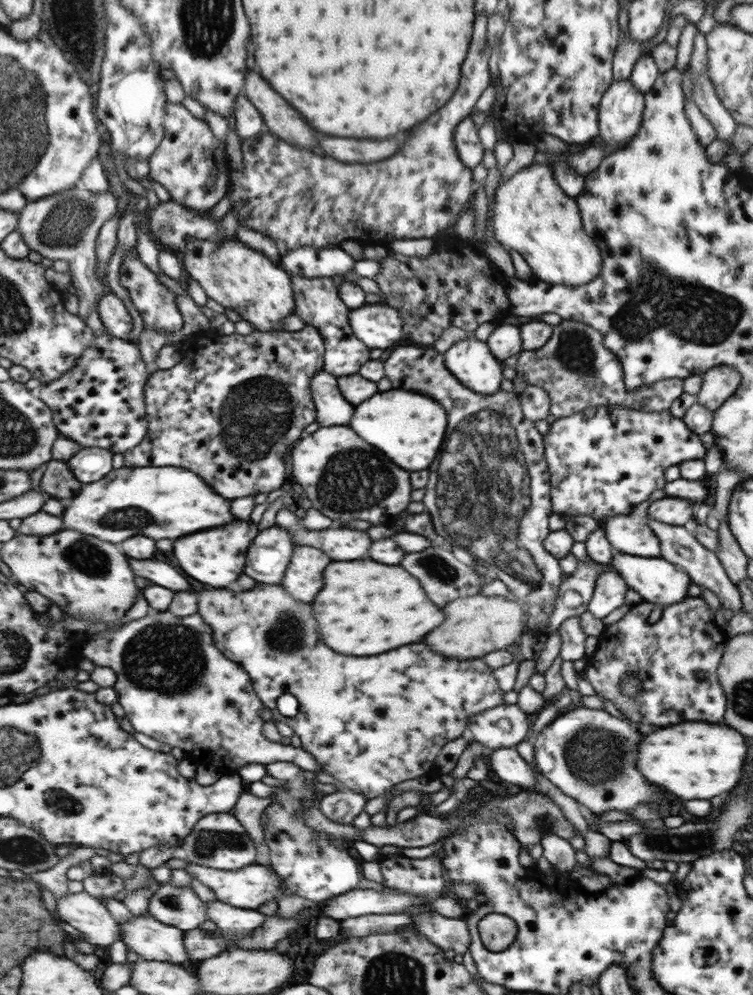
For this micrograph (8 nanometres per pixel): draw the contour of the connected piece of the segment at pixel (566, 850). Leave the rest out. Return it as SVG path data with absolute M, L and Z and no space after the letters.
M552 831L542 835L541 845L543 846L544 858L550 862L553 870L558 873L561 871L572 872L575 866L578 865L572 845Z

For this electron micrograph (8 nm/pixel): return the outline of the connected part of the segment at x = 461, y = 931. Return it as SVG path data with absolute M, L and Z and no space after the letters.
M433 910L412 916L410 925L434 944L446 950L454 950L456 954L463 955L469 951L471 934L466 917L448 918Z

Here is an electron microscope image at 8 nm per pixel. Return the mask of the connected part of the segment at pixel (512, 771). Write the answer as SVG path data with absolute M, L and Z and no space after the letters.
M516 746L486 750L491 772L500 780L512 784L518 790L534 791L535 773L532 767L520 757Z

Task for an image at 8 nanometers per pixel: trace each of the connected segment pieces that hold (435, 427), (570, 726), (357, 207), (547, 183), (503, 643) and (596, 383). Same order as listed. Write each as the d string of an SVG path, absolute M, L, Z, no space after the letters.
M388 390L357 404L351 427L362 436L362 440L382 448L386 456L394 456L402 468L416 472L427 469L440 452L446 436L446 422L446 410L434 400L406 390Z
M581 707L564 710L536 734L534 760L539 772L554 786L596 816L610 810L630 814L638 810L638 804L654 808L660 812L660 816L672 816L674 812L668 794L662 788L646 782L636 770L638 740L640 734L630 722L622 722L604 709Z
M488 15L477 16L472 38L474 44L470 47L470 56L466 56L462 68L462 84L457 94L449 100L446 107L420 124L412 136L404 141L405 145L389 158L380 160L376 166L358 164L358 174L362 180L356 178L356 164L344 164L340 160L336 162L334 158L324 158L324 154L314 154L313 150L297 147L270 131L245 139L245 167L231 171L232 210L239 214L241 224L273 238L280 247L282 257L304 246L340 247L342 242L353 239L373 244L388 242L391 239L432 239L444 230L452 220L462 214L466 206L472 206L474 200L472 168L458 157L454 133L458 124L472 112L484 88L490 84L488 54L484 52L486 22L489 22Z
M531 164L516 172L494 191L492 228L507 250L519 252L537 280L564 286L593 282L603 270L603 256L585 231L580 205L558 187L548 165Z
M468 596L458 598L444 606L446 620L442 622L442 628L436 628L426 636L430 648L434 652L454 658L478 659L489 655L498 649L506 649L520 637L522 632L522 616L526 611L520 604L505 600L498 596Z
M580 321L561 322L553 326L552 336L544 346L528 352L520 351L514 368L528 379L532 386L543 388L550 397L550 414L556 418L572 416L588 407L619 404L626 408L645 409L648 412L669 410L685 393L683 379L666 379L638 389L629 390L625 384L622 363L610 348L604 348L605 336L593 326Z

